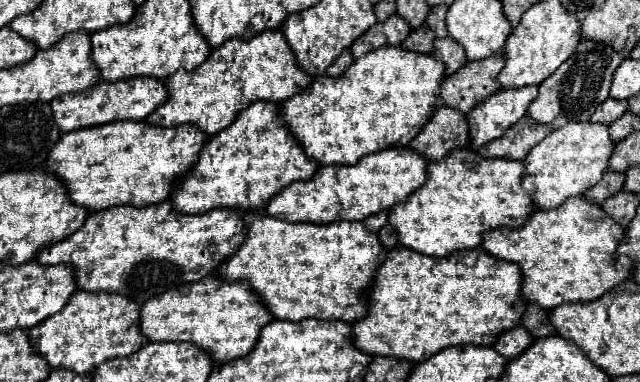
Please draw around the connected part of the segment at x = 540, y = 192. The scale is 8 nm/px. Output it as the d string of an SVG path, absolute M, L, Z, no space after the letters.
M567 123L555 131L551 131L543 141L539 141L525 157L525 173L521 179L521 187L531 195L533 205L539 209L559 207L565 199L583 195L589 187L601 181L607 159L613 151L615 143L609 139L607 125L593 123Z

